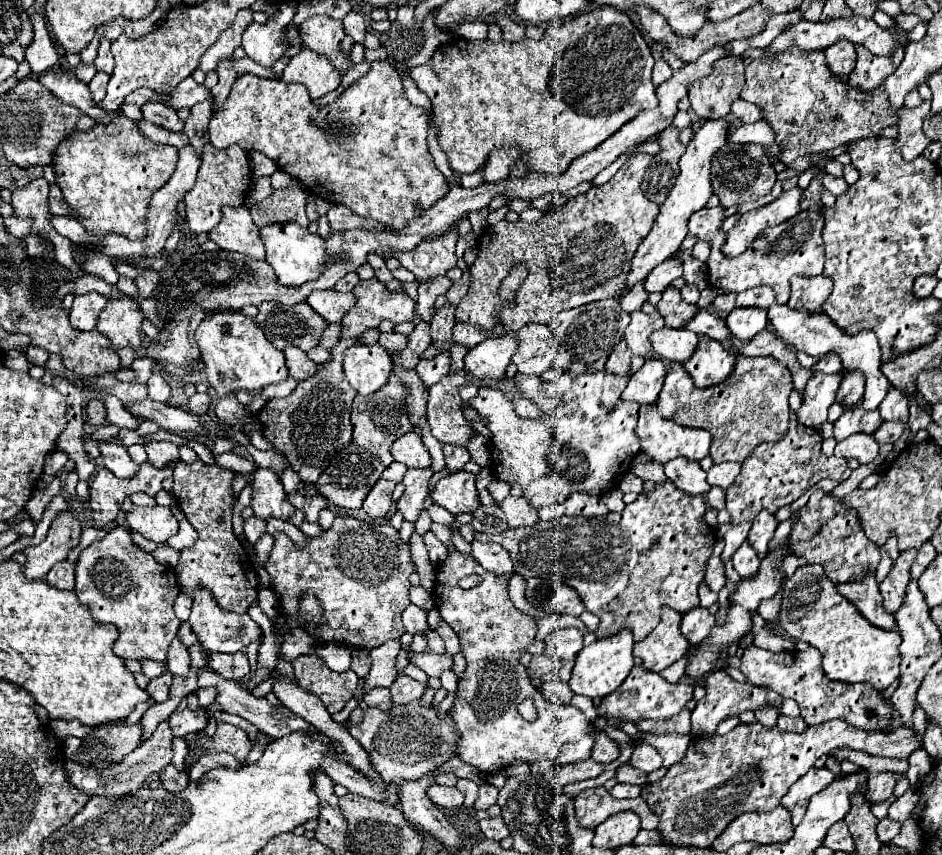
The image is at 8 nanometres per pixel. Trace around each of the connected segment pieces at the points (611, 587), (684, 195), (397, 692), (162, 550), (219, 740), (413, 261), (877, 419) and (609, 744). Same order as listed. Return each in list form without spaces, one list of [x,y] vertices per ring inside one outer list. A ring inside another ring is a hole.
[[[670,481],[656,485],[652,491],[642,491],[638,499],[624,507],[620,513],[608,513],[606,517],[562,517],[554,521],[538,521],[532,527],[506,529],[498,535],[478,535],[480,541],[496,541],[508,549],[514,563],[514,573],[520,577],[554,577],[578,591],[586,611],[600,617],[596,629],[598,639],[616,635],[622,629],[634,633],[634,641],[646,639],[660,621],[660,609],[670,607],[678,613],[686,613],[698,607],[698,587],[704,581],[706,561],[712,555],[716,533],[704,521],[706,503],[704,497],[680,493]]]
[[[724,119],[718,121],[706,121],[700,131],[692,137],[692,141],[686,147],[686,153],[680,157],[680,173],[676,179],[676,185],[672,187],[670,195],[666,197],[664,205],[660,207],[660,213],[656,217],[654,229],[650,231],[650,235],[642,241],[642,245],[638,247],[638,253],[634,255],[632,261],[632,271],[628,275],[628,287],[632,289],[636,281],[642,281],[644,277],[648,277],[648,273],[660,265],[662,261],[666,261],[674,251],[680,249],[684,237],[688,235],[688,219],[692,217],[692,213],[700,211],[706,207],[706,201],[712,195],[710,189],[710,157],[714,157],[714,153],[718,149],[722,149],[722,145],[726,145],[726,133],[730,129],[726,127]]]
[[[398,675],[396,681],[392,683],[390,691],[392,691],[392,703],[400,703],[400,705],[406,705],[410,701],[416,701],[422,697],[426,685],[420,683],[420,681],[414,681],[406,675]]]
[[[160,545],[152,555],[154,555],[154,559],[156,559],[158,563],[170,565],[170,567],[176,567],[176,565],[178,565],[178,559],[180,559],[180,553],[174,551],[174,549],[170,549],[168,545]]]
[[[218,721],[218,729],[216,729],[214,737],[202,739],[200,743],[208,753],[228,751],[238,761],[244,761],[252,749],[252,743],[250,743],[246,731],[242,731],[240,727],[234,727],[230,723],[224,723],[224,721]]]
[[[452,227],[442,237],[422,241],[410,251],[394,251],[392,255],[400,261],[402,267],[412,271],[418,281],[428,281],[432,277],[444,275],[448,269],[456,265],[454,245],[458,235],[458,229]]]
[[[850,407],[844,411],[844,415],[834,423],[834,439],[842,441],[854,433],[876,433],[876,429],[882,425],[882,417],[878,411],[866,411],[862,407]]]
[[[594,727],[594,741],[596,741],[596,747],[594,747],[594,753],[592,753],[594,761],[608,765],[608,763],[614,763],[620,757],[618,743],[612,741],[602,729]]]

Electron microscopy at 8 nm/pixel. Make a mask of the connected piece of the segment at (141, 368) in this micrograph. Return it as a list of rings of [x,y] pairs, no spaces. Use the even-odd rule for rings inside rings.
[[[136,357],[134,359],[132,369],[134,369],[136,377],[138,377],[138,383],[146,383],[148,381],[148,377],[152,375],[152,365],[154,365],[154,361],[150,357]]]

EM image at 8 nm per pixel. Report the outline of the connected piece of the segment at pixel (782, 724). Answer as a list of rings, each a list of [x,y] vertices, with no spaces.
[[[778,715],[778,721],[776,721],[776,727],[780,731],[794,731],[794,733],[802,733],[808,725],[804,723],[802,717],[786,717],[786,715]]]

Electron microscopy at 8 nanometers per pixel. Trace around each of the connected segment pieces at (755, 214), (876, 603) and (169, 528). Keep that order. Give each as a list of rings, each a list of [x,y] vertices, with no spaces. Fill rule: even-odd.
[[[798,187],[782,193],[778,199],[772,203],[744,213],[736,225],[726,233],[726,243],[722,247],[722,253],[726,257],[738,257],[744,253],[750,243],[768,227],[774,227],[778,223],[784,223],[786,219],[794,217],[800,211],[800,197],[802,191]]]
[[[868,573],[864,581],[854,581],[846,585],[838,585],[838,591],[852,601],[858,611],[876,627],[886,629],[886,631],[898,631],[894,615],[890,615],[884,605],[882,605],[882,595],[876,583],[876,573]]]
[[[132,507],[126,513],[126,523],[130,531],[144,535],[150,541],[166,543],[176,531],[178,521],[168,507]]]

